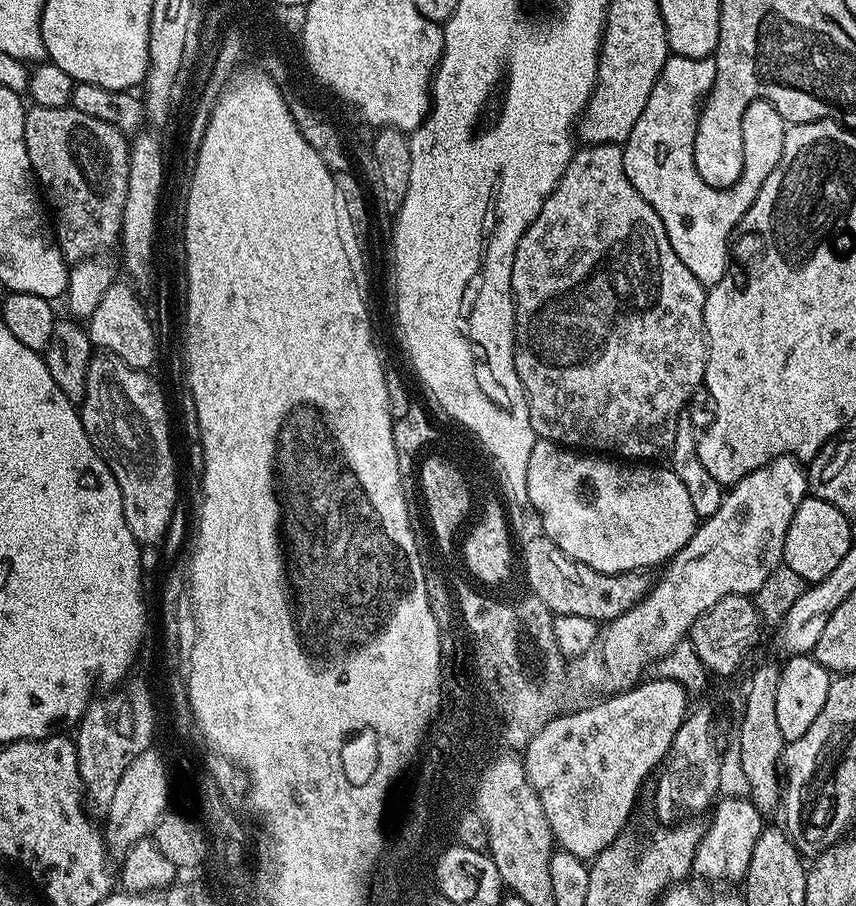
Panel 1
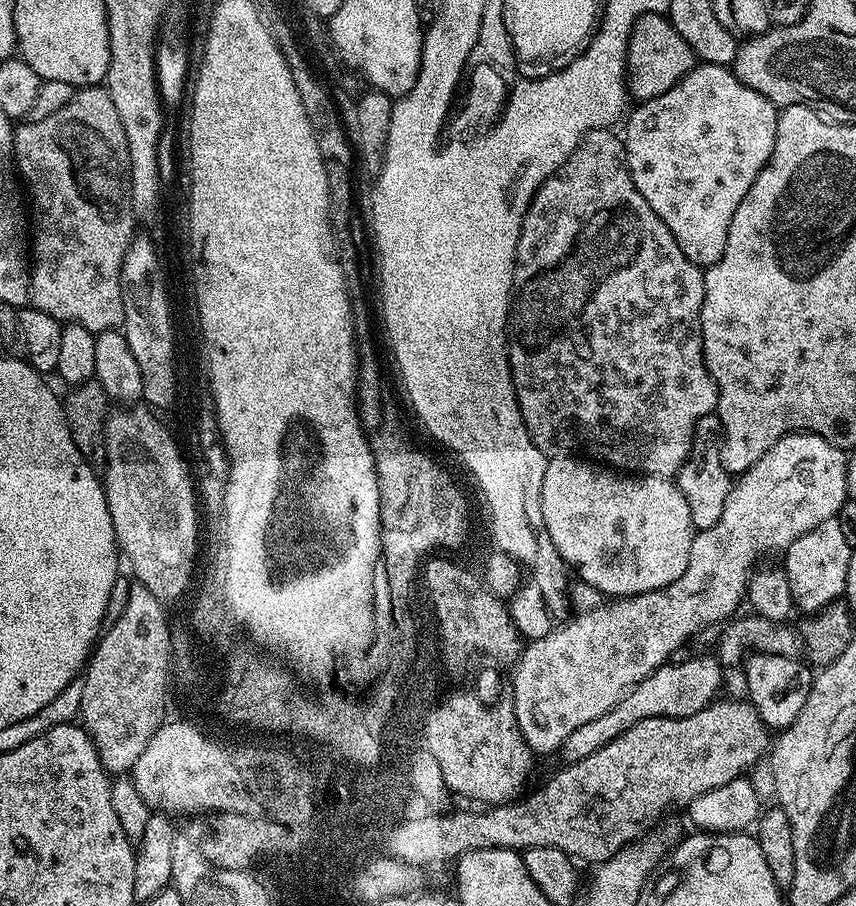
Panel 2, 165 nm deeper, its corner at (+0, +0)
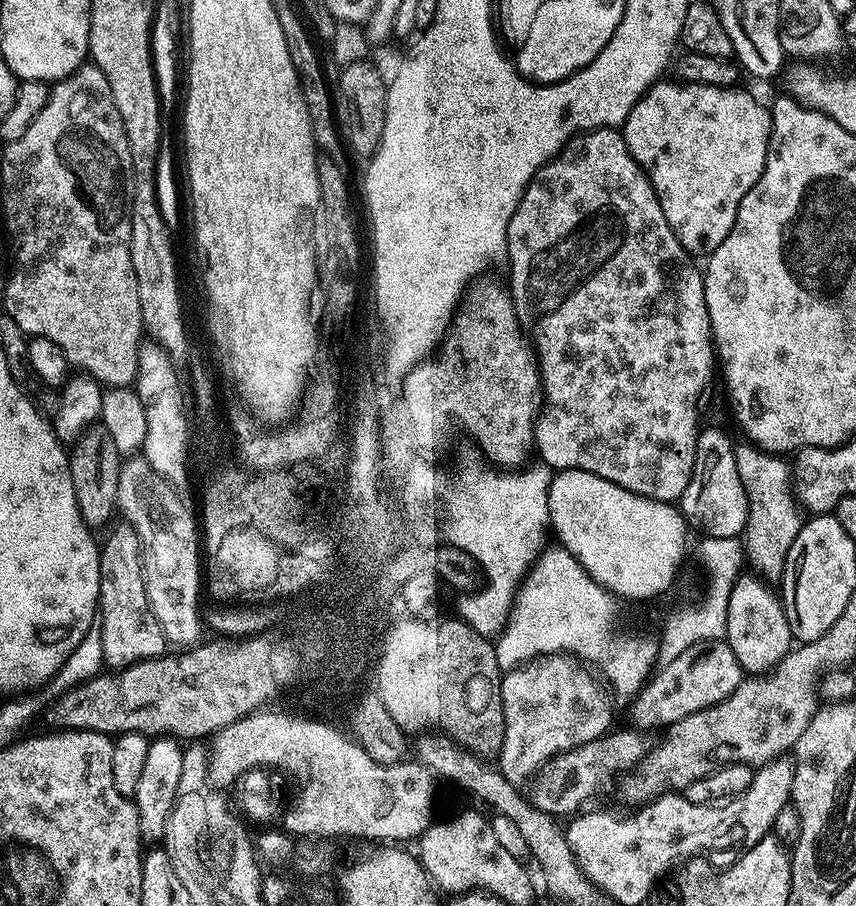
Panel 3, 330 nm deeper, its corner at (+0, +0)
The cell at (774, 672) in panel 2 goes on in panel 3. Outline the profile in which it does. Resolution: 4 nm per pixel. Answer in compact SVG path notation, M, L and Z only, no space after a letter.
M741 574L734 582L726 614L725 634L730 650L734 650L734 658L738 658L745 673L763 674L771 672L776 663L792 651L794 641L781 597L777 593L775 596L759 575L751 575Z

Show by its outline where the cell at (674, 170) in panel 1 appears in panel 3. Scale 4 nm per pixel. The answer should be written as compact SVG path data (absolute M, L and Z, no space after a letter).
M657 82L632 107L624 119L623 147L638 162L654 186L662 214L674 230L685 252L711 254L726 242L736 221L738 206L758 182L766 166L768 143L772 133L772 114L752 96L741 90L715 88L705 84L664 84Z

